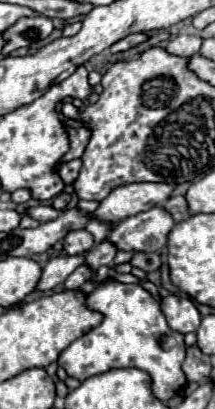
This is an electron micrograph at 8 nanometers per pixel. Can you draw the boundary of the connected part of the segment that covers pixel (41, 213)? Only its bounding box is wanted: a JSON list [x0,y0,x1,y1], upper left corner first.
[29,206,59,222]

